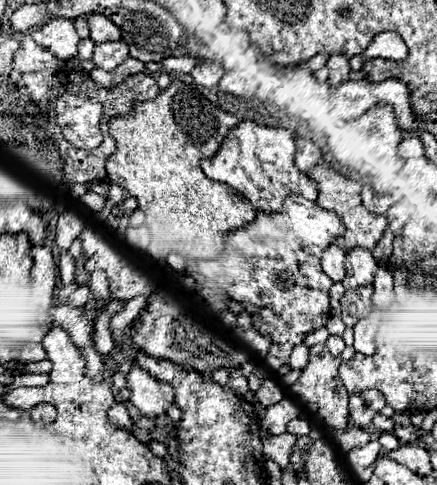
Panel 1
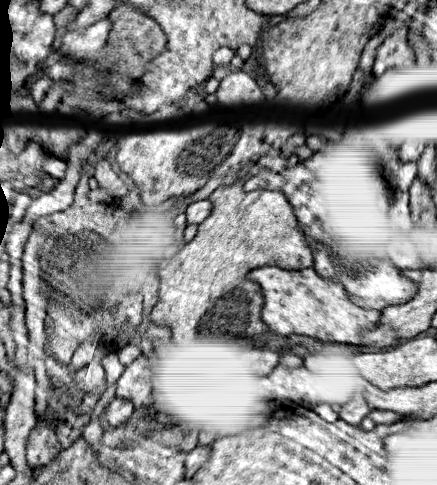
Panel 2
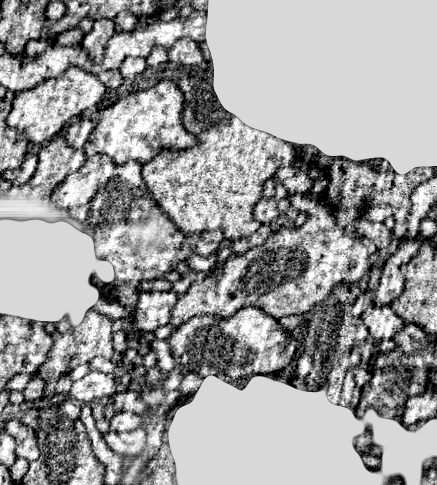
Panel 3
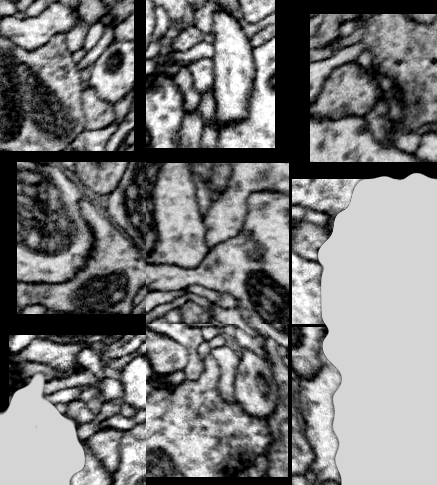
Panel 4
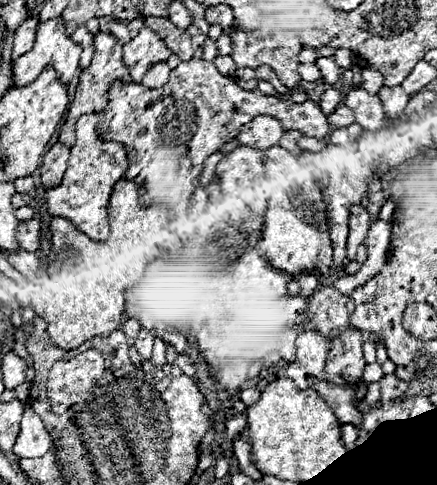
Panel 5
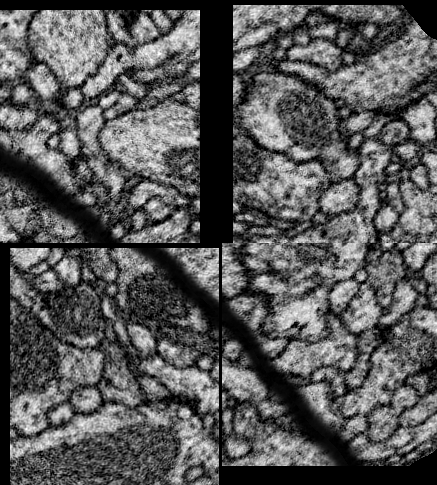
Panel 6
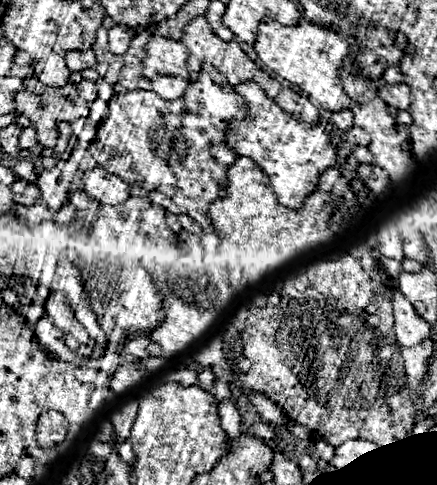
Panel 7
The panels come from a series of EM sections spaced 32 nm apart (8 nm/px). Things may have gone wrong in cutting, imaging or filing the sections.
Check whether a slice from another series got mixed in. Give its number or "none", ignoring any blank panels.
4

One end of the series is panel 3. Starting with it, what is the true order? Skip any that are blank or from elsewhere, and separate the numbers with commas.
3, 2, 1, 6, 7, 5

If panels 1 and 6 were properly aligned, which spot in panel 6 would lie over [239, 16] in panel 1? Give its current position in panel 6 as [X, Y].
[115, 413]

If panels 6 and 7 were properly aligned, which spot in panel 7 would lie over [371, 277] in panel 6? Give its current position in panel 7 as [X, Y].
[136, 73]

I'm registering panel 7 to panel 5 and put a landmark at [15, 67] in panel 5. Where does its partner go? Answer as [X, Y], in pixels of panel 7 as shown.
[294, 7]

